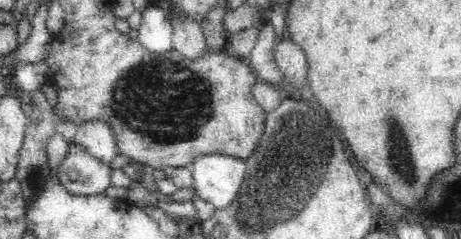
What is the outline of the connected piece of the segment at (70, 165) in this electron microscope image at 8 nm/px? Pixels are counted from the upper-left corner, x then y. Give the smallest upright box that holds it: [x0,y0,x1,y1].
[57,147,112,196]

